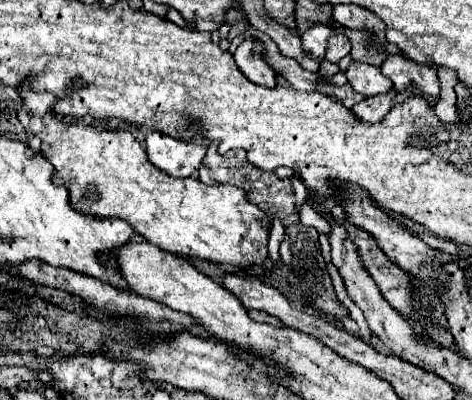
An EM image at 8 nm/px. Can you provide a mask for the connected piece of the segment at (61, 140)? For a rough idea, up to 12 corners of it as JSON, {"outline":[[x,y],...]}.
{"outline":[[22,81],[80,213],[124,219],[158,249],[242,269],[268,217],[234,185],[170,177],[130,131],[54,115]]}

